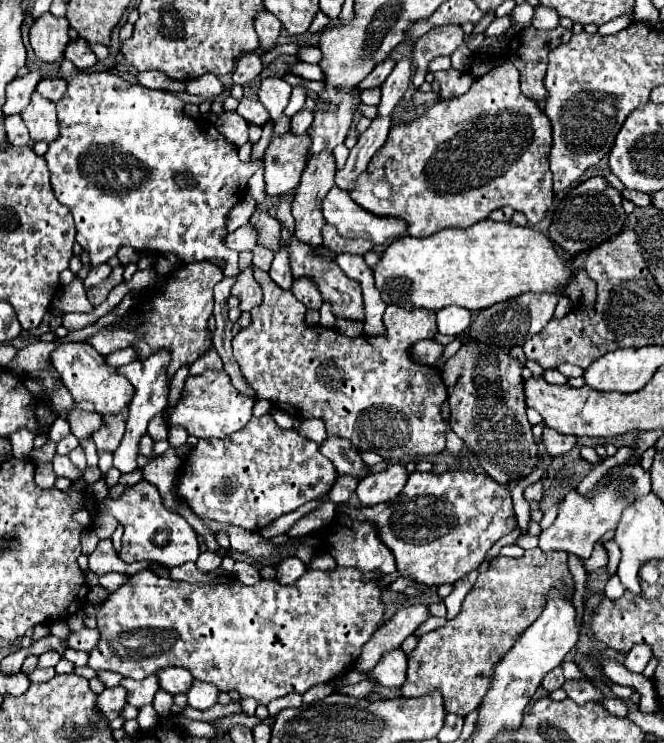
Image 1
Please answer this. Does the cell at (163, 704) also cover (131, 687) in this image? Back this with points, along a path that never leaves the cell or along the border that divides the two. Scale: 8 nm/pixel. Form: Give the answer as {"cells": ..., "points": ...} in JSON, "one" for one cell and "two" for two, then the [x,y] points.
{"cells":"two","points":[[152,703],[155,693],[157,693],[157,691],[160,688]]}

